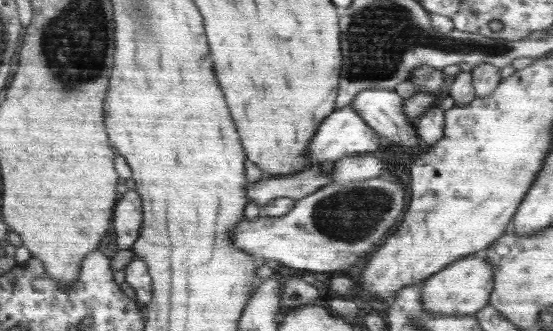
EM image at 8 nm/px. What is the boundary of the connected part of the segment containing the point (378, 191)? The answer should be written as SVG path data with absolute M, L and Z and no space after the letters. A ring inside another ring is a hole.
M383 177L368 178L350 184L331 184L296 201L295 206L280 217L257 217L249 222L242 222L233 230L235 246L259 260L271 259L283 263L292 269L309 271L310 273L329 273L349 270L357 264L357 260L365 258L365 254L377 246L379 238L383 238L397 218L405 212L405 188L399 180L383 180Z

